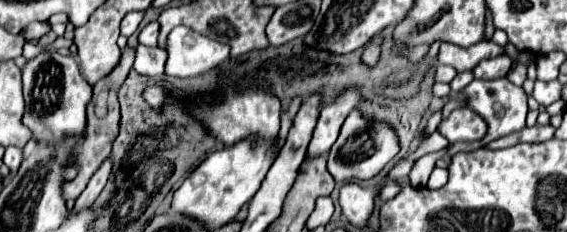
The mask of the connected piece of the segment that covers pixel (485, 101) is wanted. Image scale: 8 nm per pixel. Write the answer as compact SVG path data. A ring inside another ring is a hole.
M499 78L499 80L473 80L471 84L465 86L465 90L461 92L465 98L467 108L475 110L485 122L487 122L488 133L483 140L476 142L455 142L449 148L449 156L453 156L455 152L461 150L477 150L483 148L489 142L501 138L503 134L511 134L515 130L523 130L525 128L525 118L527 118L527 94L523 92L523 88L515 86L513 82L509 82L507 78ZM495 114L495 118L493 118Z

